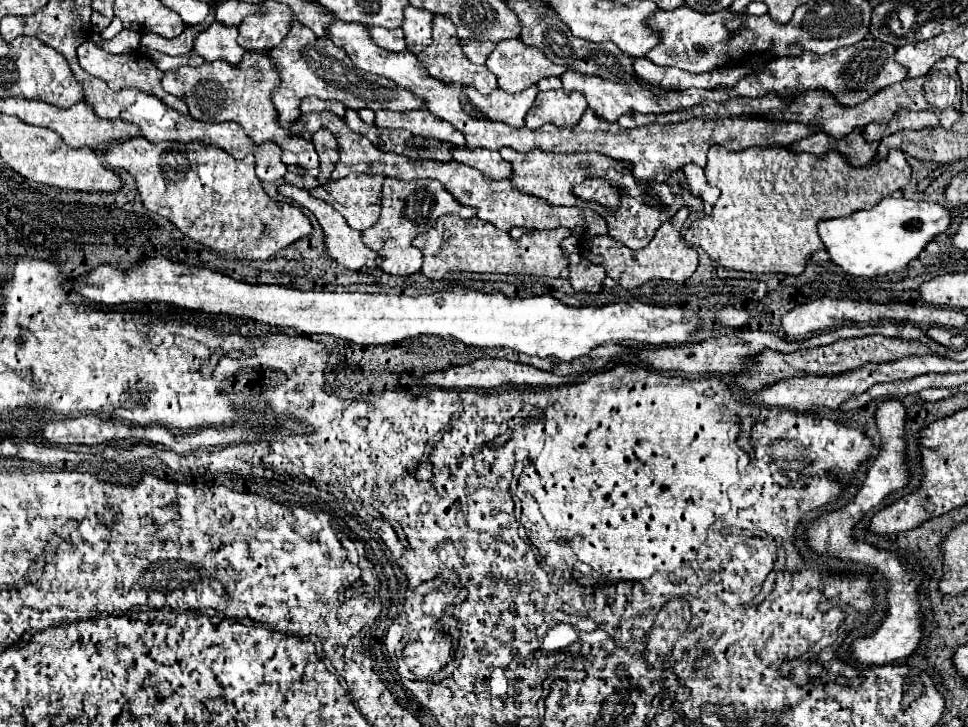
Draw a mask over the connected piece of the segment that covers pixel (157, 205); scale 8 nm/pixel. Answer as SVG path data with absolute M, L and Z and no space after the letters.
M131 137L121 143L111 143L105 149L105 163L111 167L125 169L137 185L141 203L145 209L159 213L167 221L171 221L183 235L191 237L193 241L231 253L237 259L247 261L265 261L275 255L279 249L295 243L297 239L309 235L313 231L309 219L289 203L271 201L269 195L263 191L259 177L255 175L255 161L249 157L233 159L219 147L203 145L203 143L149 143L143 137Z

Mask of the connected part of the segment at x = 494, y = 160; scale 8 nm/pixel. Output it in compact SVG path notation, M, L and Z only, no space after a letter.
M455 149L453 159L457 163L467 163L469 167L475 167L483 171L491 179L509 179L511 175L511 165L505 163L499 157L499 151L489 151L489 149Z

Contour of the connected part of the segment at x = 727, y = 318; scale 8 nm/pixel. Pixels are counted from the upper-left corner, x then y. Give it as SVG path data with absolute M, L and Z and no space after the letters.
M721 307L717 311L717 321L721 325L729 325L729 327L741 327L749 321L749 313L743 309L743 307Z

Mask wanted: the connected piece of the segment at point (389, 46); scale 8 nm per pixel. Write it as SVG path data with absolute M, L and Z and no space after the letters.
M371 27L371 37L377 41L379 47L387 49L387 51L405 51L405 37L403 37L403 29L383 29L383 27Z

